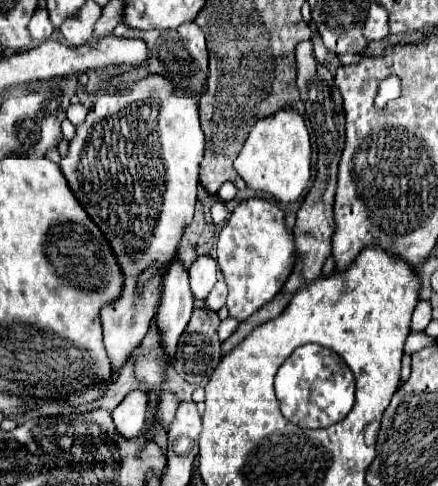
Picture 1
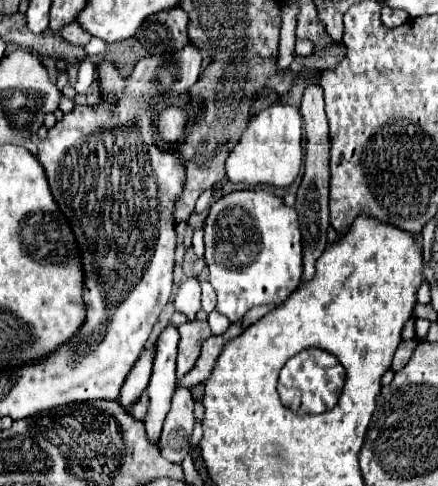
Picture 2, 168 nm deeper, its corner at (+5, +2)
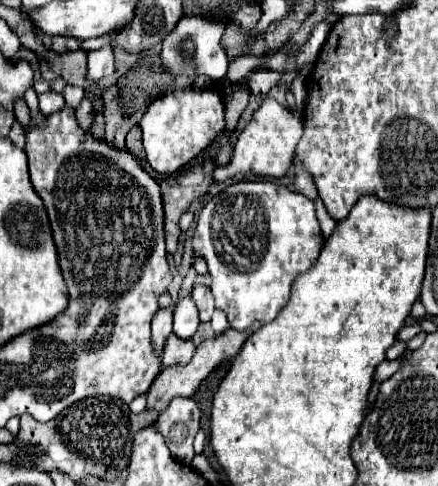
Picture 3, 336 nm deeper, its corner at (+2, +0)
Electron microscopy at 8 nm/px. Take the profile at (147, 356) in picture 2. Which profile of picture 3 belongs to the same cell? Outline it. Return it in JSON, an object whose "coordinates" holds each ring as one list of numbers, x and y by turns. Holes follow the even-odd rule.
{"coordinates":[[175,305,161,307,153,317,153,325,151,325,153,327,153,345,157,353,163,351,165,339,173,331,173,311,175,311]]}

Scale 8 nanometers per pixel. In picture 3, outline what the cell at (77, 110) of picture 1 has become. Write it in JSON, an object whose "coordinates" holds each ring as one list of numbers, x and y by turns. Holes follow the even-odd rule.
{"coordinates":[[41,93,39,95,39,109,43,115,49,115,49,113,55,113,55,111,61,111,65,107,65,99,61,93]]}

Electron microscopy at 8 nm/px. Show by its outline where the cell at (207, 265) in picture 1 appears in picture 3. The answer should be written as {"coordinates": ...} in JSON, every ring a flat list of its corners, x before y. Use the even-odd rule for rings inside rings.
{"coordinates":[[181,297,175,307,173,333,181,339,193,339,197,327,199,327,199,315,197,315,197,307,195,307,193,299]]}

